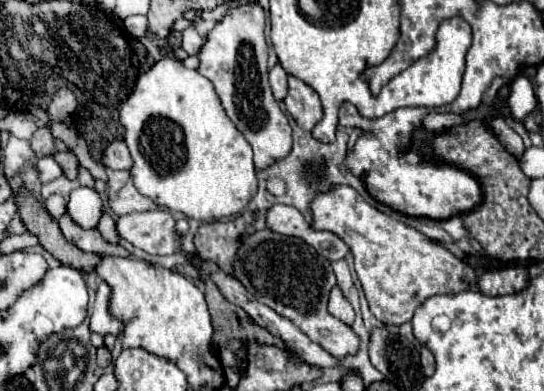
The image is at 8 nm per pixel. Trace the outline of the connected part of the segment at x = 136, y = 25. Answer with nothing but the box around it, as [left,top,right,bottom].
[123,16,147,38]

